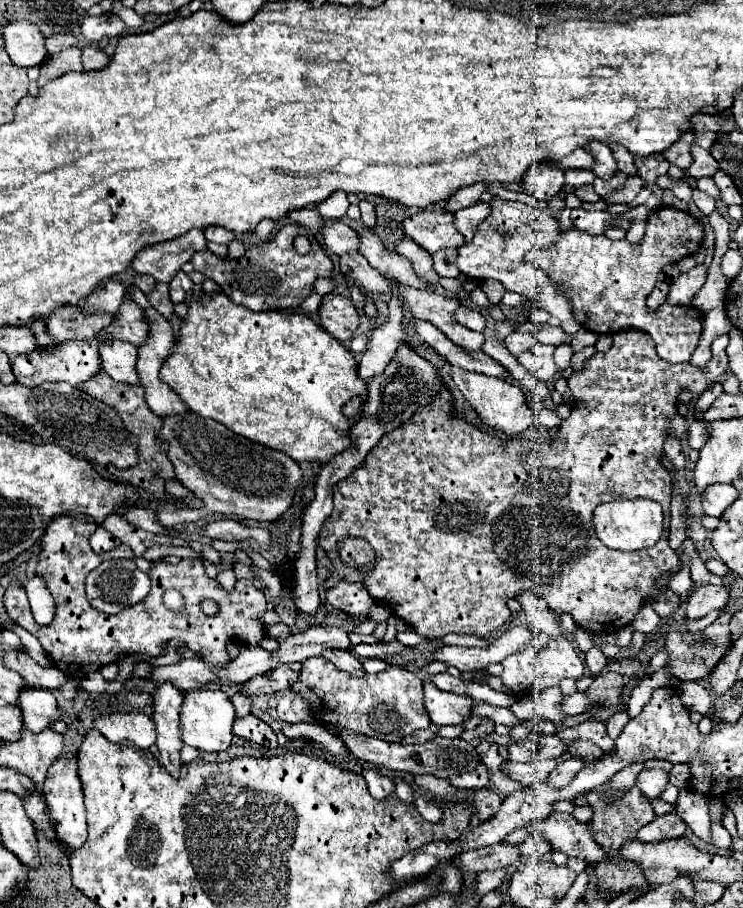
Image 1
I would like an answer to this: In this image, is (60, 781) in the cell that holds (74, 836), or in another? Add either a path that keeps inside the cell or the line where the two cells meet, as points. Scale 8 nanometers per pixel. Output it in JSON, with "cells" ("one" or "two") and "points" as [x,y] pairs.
{"cells":"one","points":[[68,812]]}

